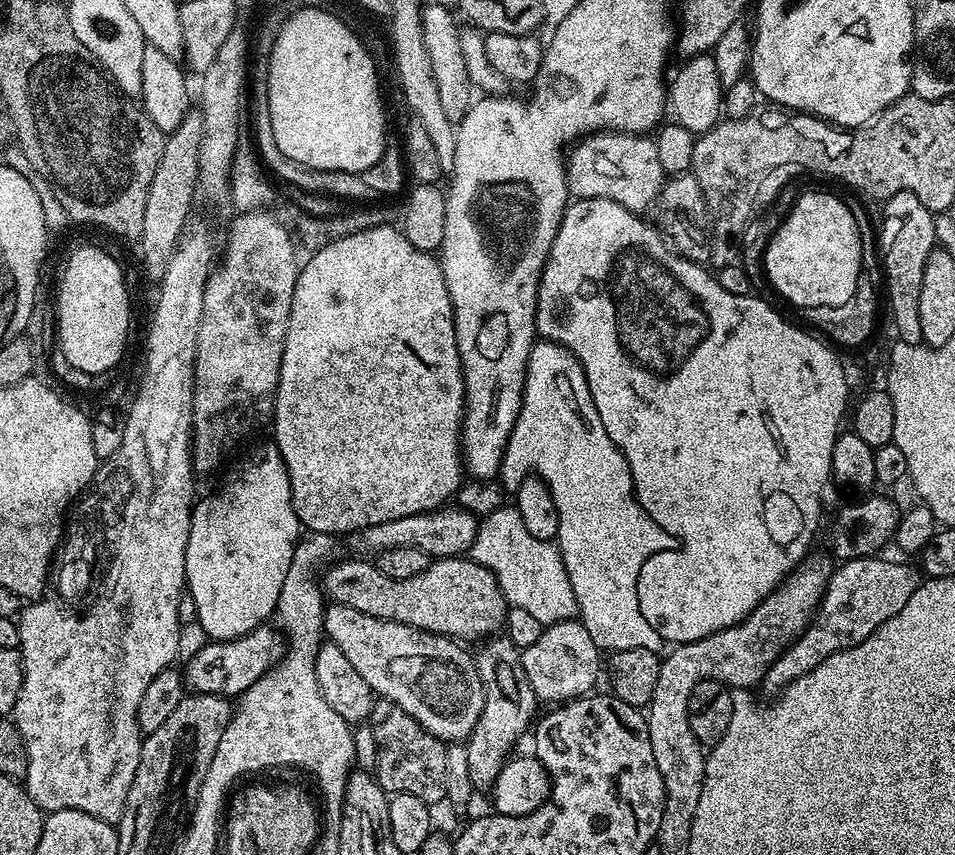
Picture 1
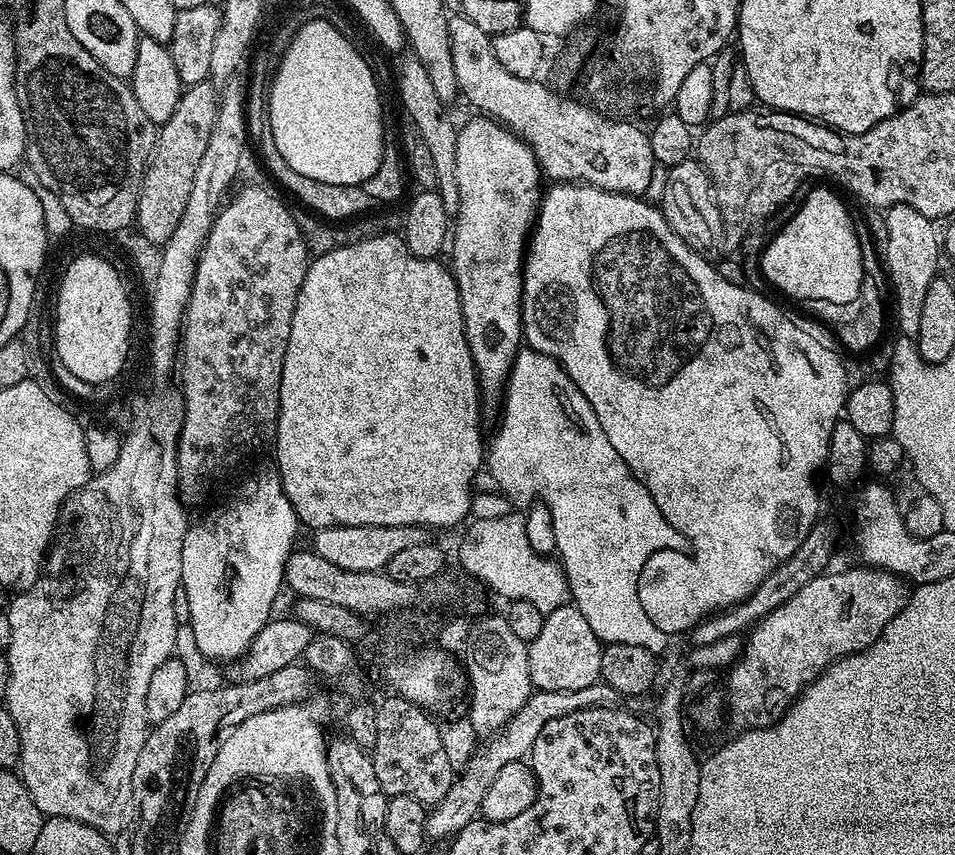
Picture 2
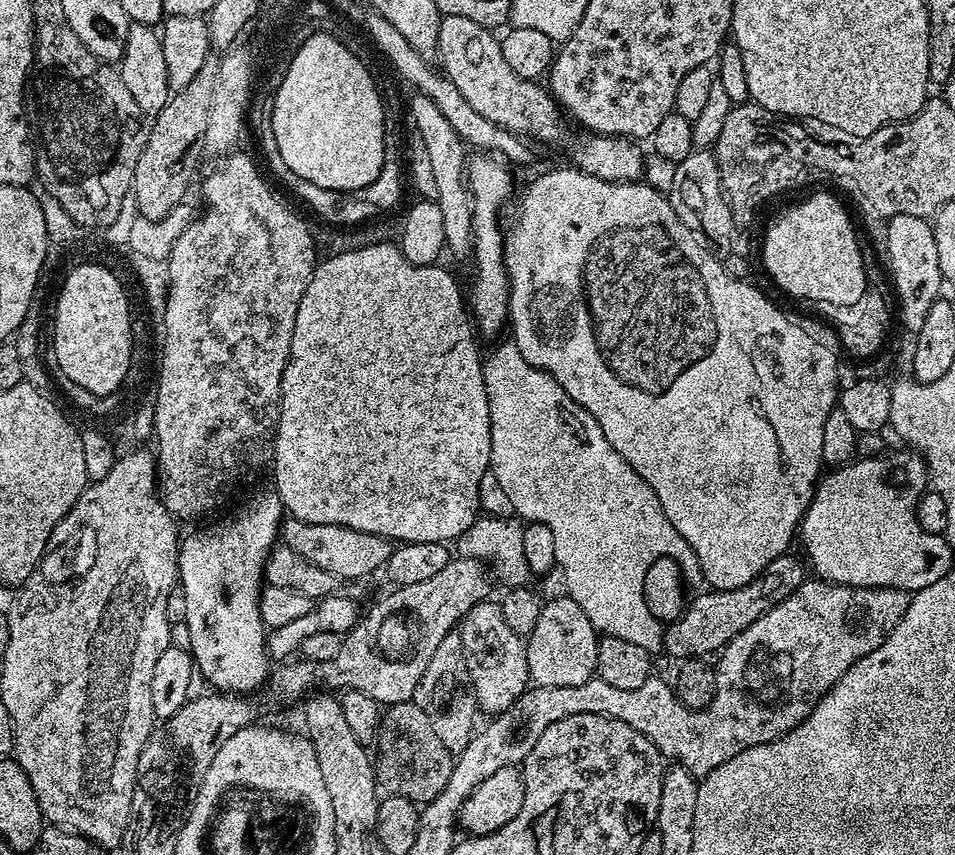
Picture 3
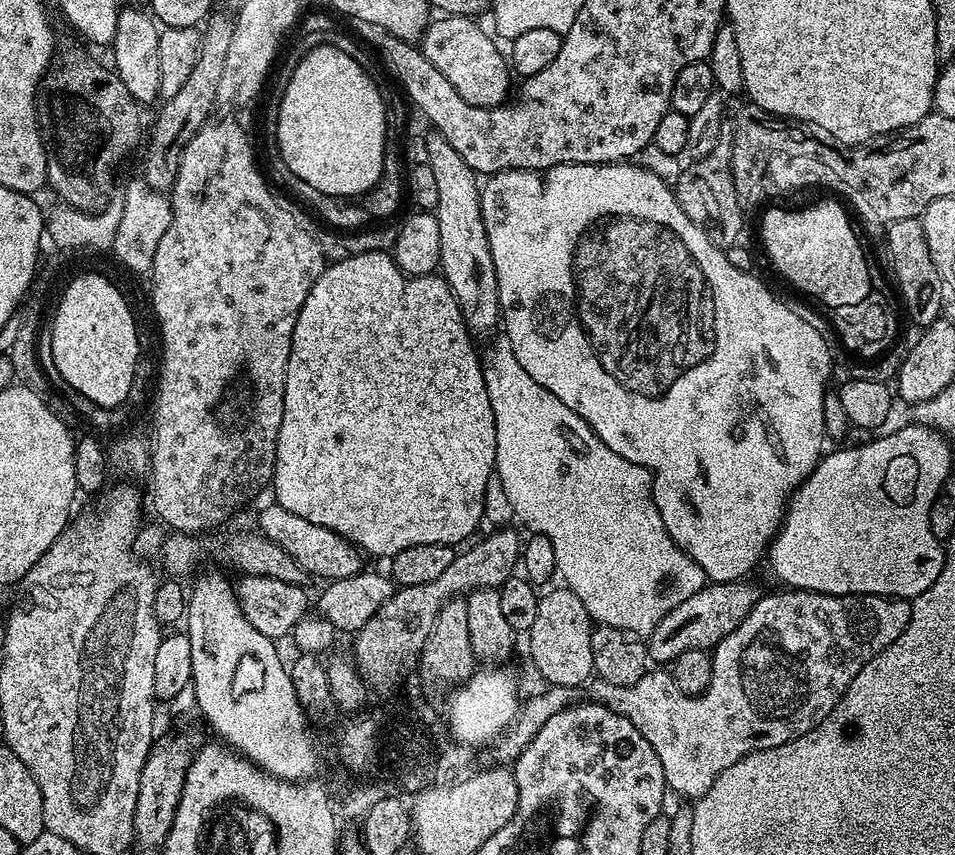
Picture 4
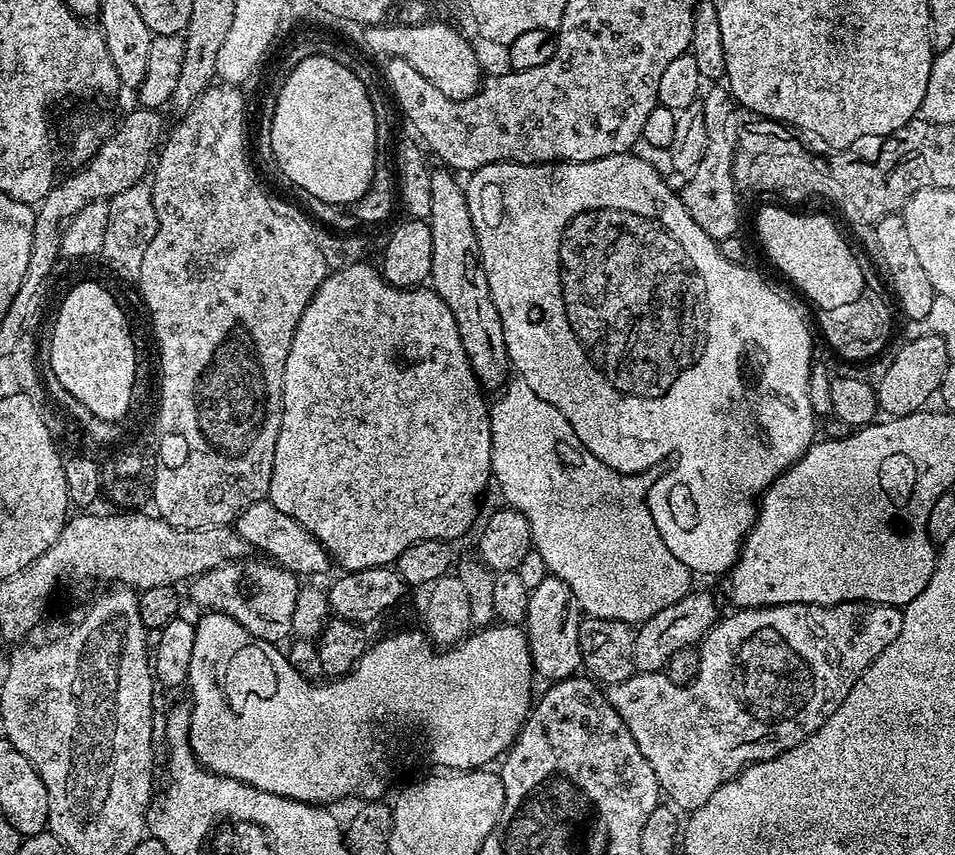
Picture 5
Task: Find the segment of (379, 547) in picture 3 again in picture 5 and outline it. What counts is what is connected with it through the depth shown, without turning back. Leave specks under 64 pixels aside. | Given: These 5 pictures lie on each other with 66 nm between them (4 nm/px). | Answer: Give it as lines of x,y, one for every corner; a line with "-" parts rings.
267,498
244,509
244,513
236,519
234,527
239,536
246,538
249,546
255,551
256,548
260,551
257,553
271,558
281,568
292,572
298,578
316,578
312,576
326,571
328,564
330,565
328,549
321,546
320,540
314,538
314,534
310,534
310,530
306,530
301,524
294,522
294,518
290,518
290,514
282,514
282,510
278,510
278,506
274,506

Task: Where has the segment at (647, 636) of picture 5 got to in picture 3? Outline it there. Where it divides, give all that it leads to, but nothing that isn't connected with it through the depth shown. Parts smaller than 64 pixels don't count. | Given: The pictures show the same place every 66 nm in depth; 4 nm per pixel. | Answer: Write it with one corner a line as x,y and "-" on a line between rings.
785,554
774,558
766,570
762,570
746,586
738,586
734,590
707,590
701,596
687,601
686,607
677,620
671,621
664,630
663,651
677,656
677,661
683,662
693,658
708,658
719,653
746,626
751,626
766,614
766,610
774,610
778,602
790,598
798,586
806,579
806,564
799,555

